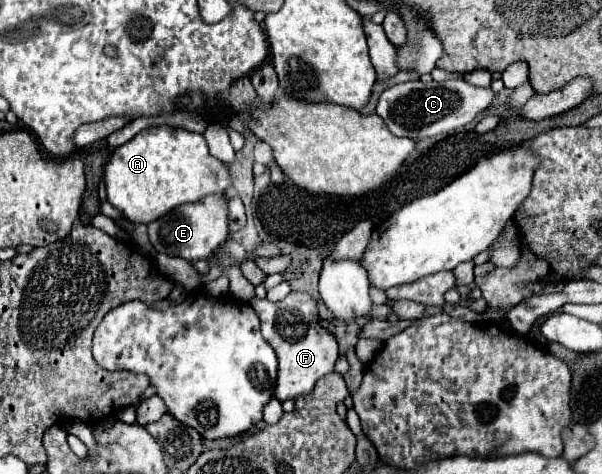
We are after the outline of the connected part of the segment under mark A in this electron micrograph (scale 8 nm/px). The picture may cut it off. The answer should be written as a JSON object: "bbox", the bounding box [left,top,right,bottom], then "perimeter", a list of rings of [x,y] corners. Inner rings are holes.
{"bbox":[105,126,231,224],"perimeter":[[[169,126],[149,128],[113,150],[105,166],[107,202],[133,224],[149,224],[181,204],[201,202],[205,196],[225,196],[231,188],[227,166],[209,154],[201,134]]]}

